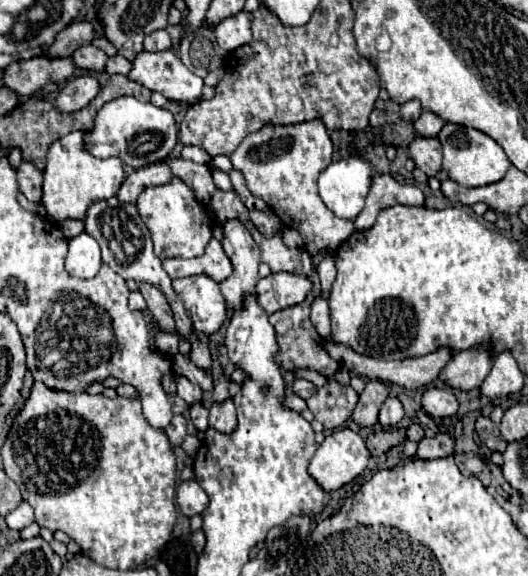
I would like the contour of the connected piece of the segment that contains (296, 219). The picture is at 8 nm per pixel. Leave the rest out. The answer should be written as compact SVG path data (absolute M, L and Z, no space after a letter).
M307 120L299 124L265 124L261 130L243 138L237 150L229 156L235 170L245 176L247 188L253 196L261 198L273 214L287 226L301 226L305 214L305 244L309 254L321 254L325 250L337 250L343 240L355 232L351 220L337 218L321 200L317 192L319 174L331 164L333 144L321 120Z

